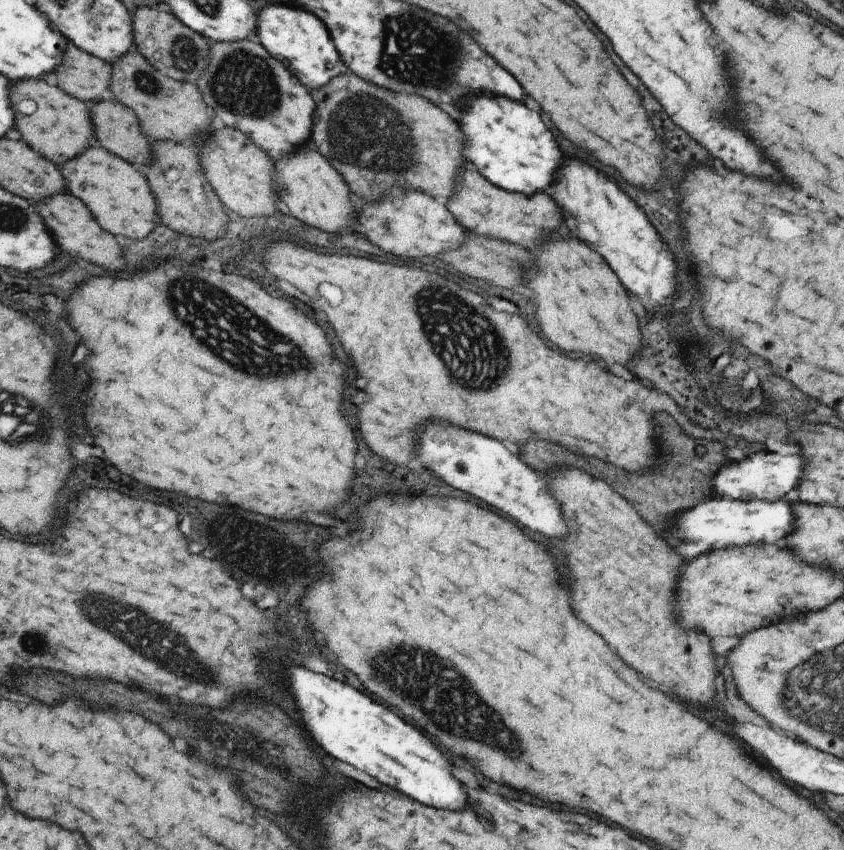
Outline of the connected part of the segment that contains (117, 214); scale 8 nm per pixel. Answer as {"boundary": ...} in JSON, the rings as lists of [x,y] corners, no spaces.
{"boundary":[[[95,144],[85,148],[81,156],[77,154],[73,160],[59,164],[58,169],[66,190],[87,206],[103,230],[115,236],[123,236],[129,242],[144,241],[145,236],[153,230],[156,224],[155,200],[138,167]]]}

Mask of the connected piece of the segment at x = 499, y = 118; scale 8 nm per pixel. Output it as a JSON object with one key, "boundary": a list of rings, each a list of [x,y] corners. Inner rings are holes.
{"boundary":[[[473,96],[463,104],[459,120],[461,124],[457,126],[463,134],[462,158],[497,188],[529,196],[535,190],[547,190],[555,182],[555,172],[561,168],[563,156],[537,112],[507,98]]]}

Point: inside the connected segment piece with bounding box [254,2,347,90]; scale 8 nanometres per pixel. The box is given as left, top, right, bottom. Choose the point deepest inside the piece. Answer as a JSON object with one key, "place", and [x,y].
{"place":[296,39]}

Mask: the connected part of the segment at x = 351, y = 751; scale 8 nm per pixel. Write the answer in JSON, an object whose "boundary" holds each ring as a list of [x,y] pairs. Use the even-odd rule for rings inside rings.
{"boundary":[[[289,668],[287,672],[301,720],[311,738],[329,756],[363,770],[377,782],[399,790],[419,804],[441,810],[465,808],[467,796],[461,782],[455,780],[449,770],[453,764],[415,726],[403,722],[389,708],[373,702],[351,686],[329,680],[321,674],[313,674],[305,668]]]}

